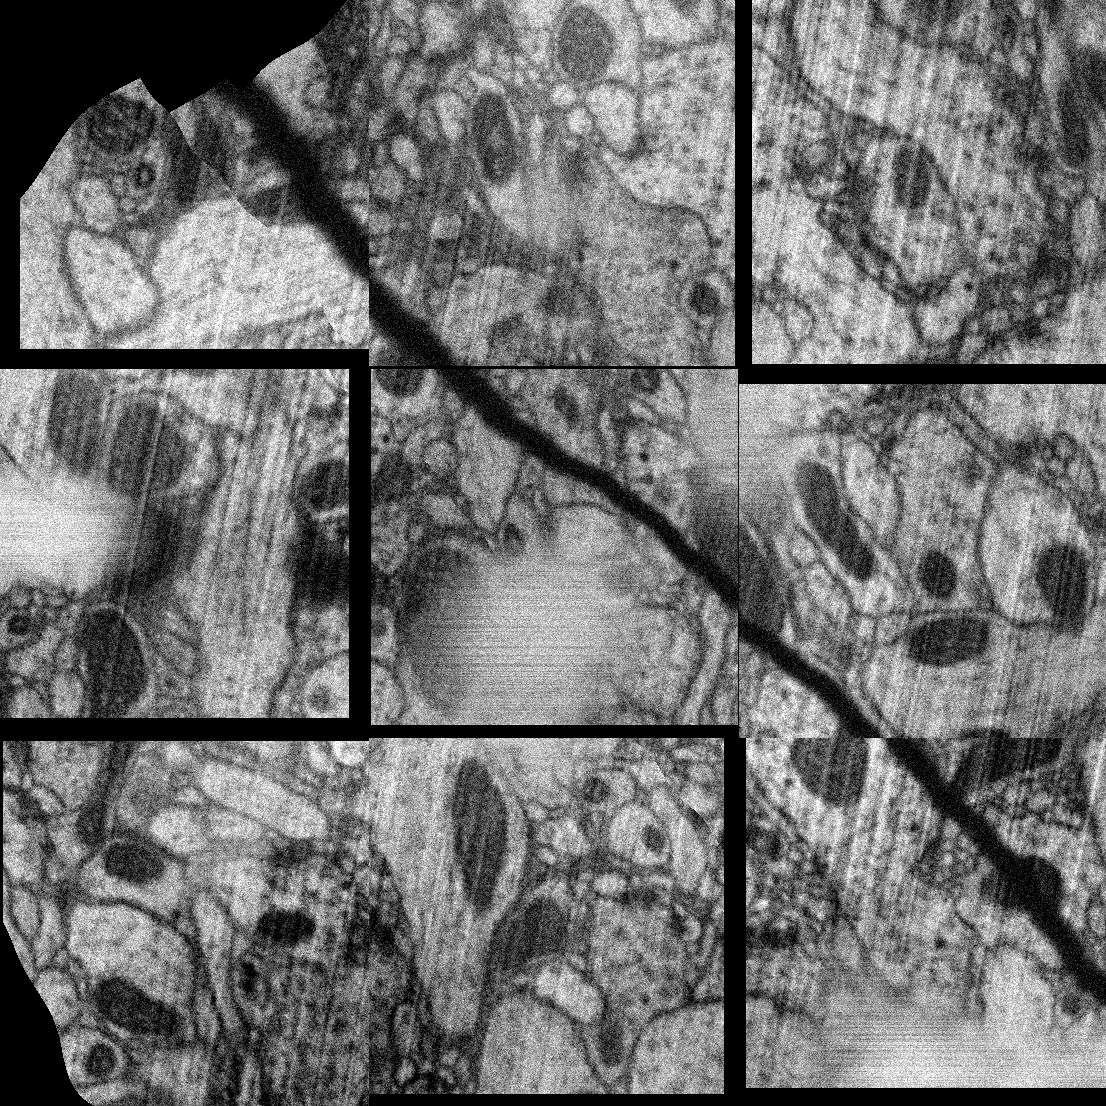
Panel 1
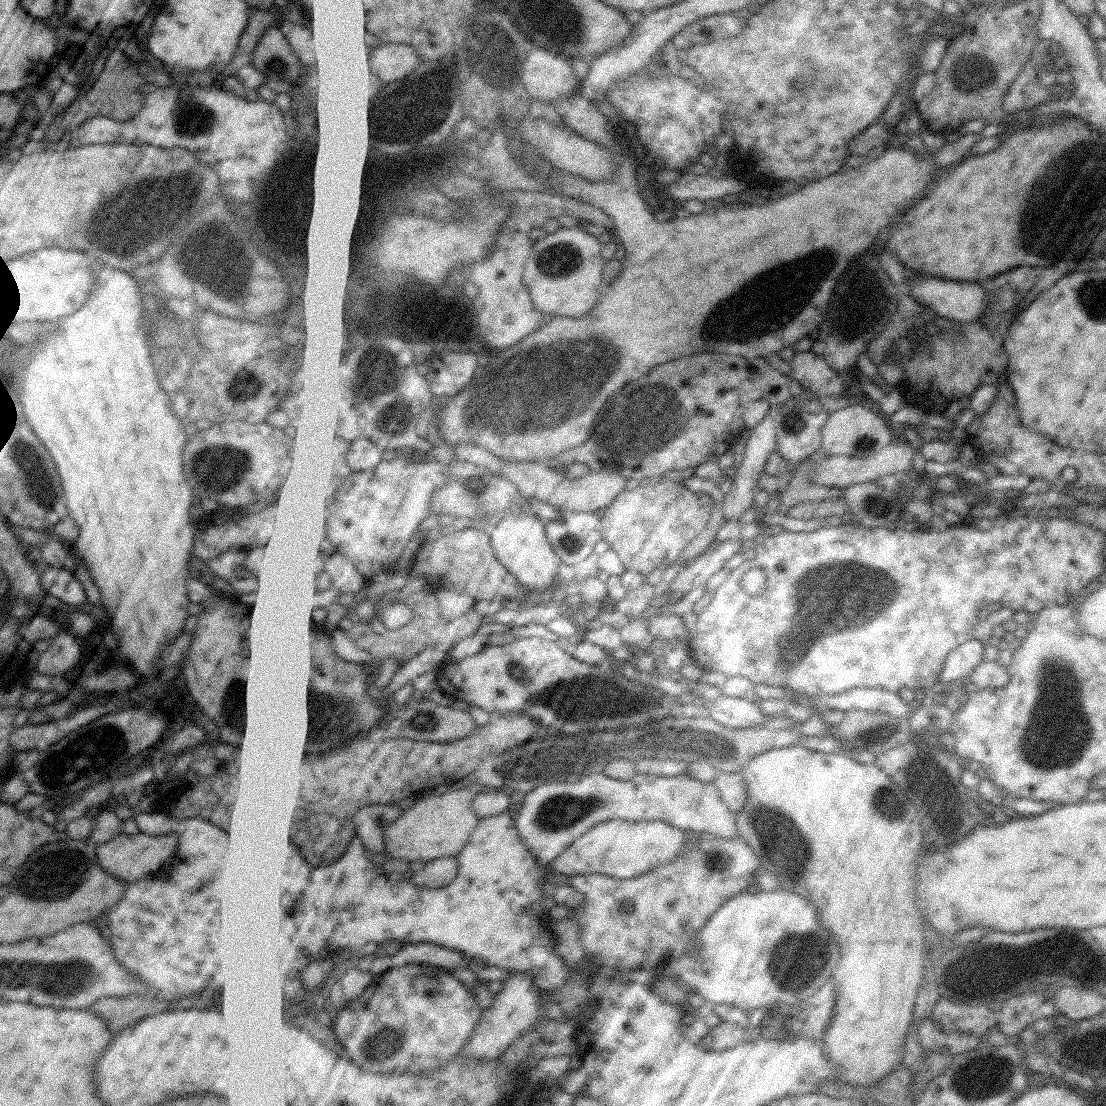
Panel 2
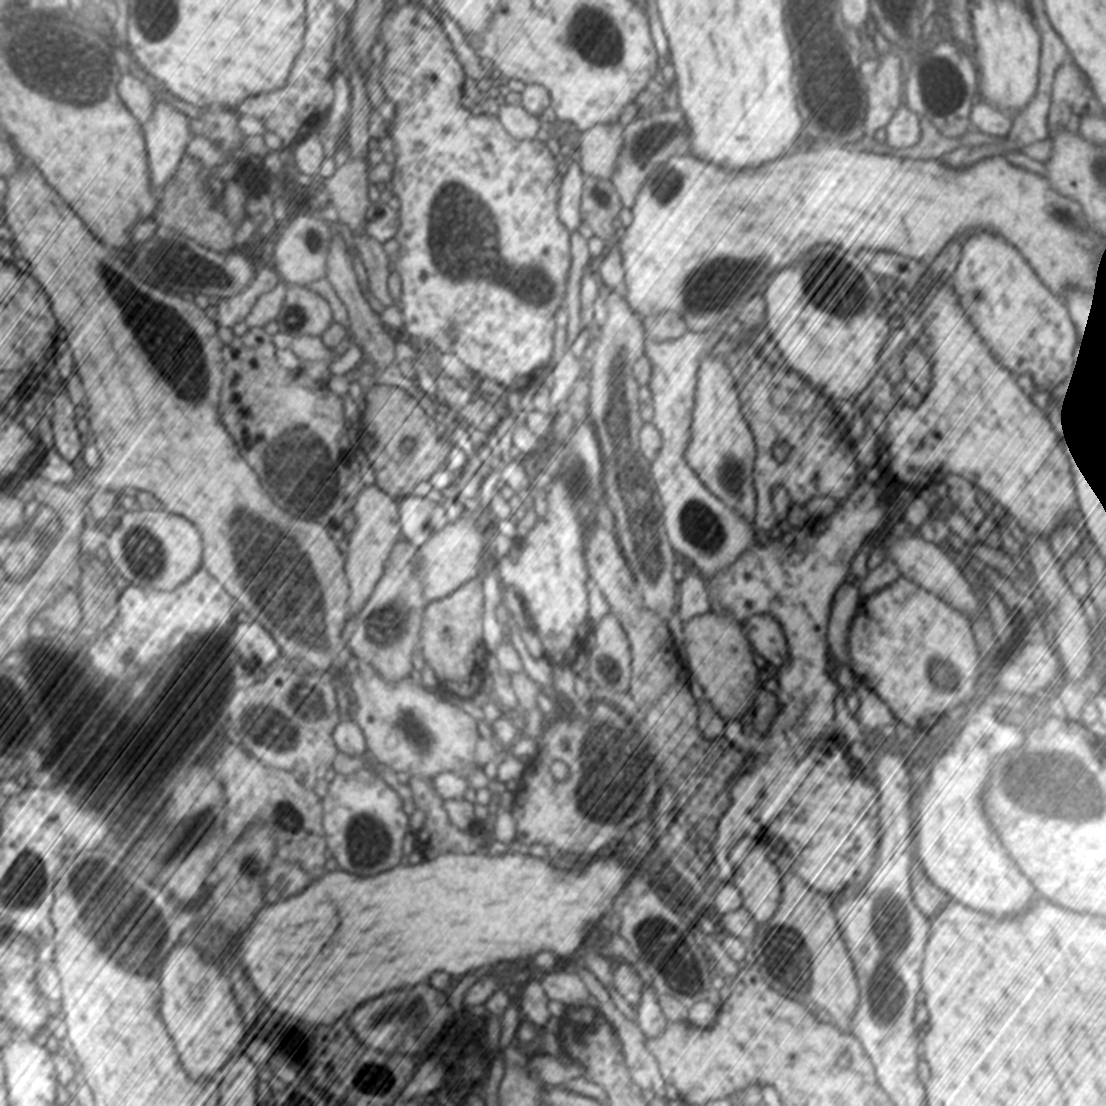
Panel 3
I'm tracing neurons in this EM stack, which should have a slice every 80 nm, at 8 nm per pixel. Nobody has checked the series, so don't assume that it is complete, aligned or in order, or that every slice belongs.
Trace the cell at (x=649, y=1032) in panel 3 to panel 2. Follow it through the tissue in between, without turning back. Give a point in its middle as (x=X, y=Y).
(x=40, y=737)

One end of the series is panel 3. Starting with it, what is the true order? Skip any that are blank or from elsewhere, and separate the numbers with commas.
3, 2, 1

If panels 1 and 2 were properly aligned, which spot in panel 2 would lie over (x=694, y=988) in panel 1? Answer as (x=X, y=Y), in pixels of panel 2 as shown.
(x=1002, y=390)

